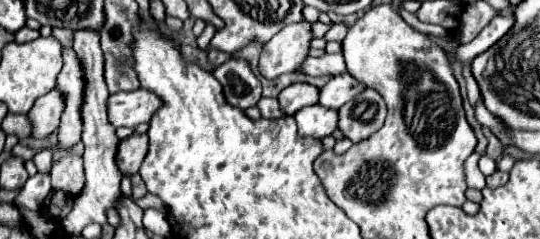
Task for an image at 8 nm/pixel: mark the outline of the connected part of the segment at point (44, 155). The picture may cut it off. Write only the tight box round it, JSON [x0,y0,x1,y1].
[32,150,52,172]

